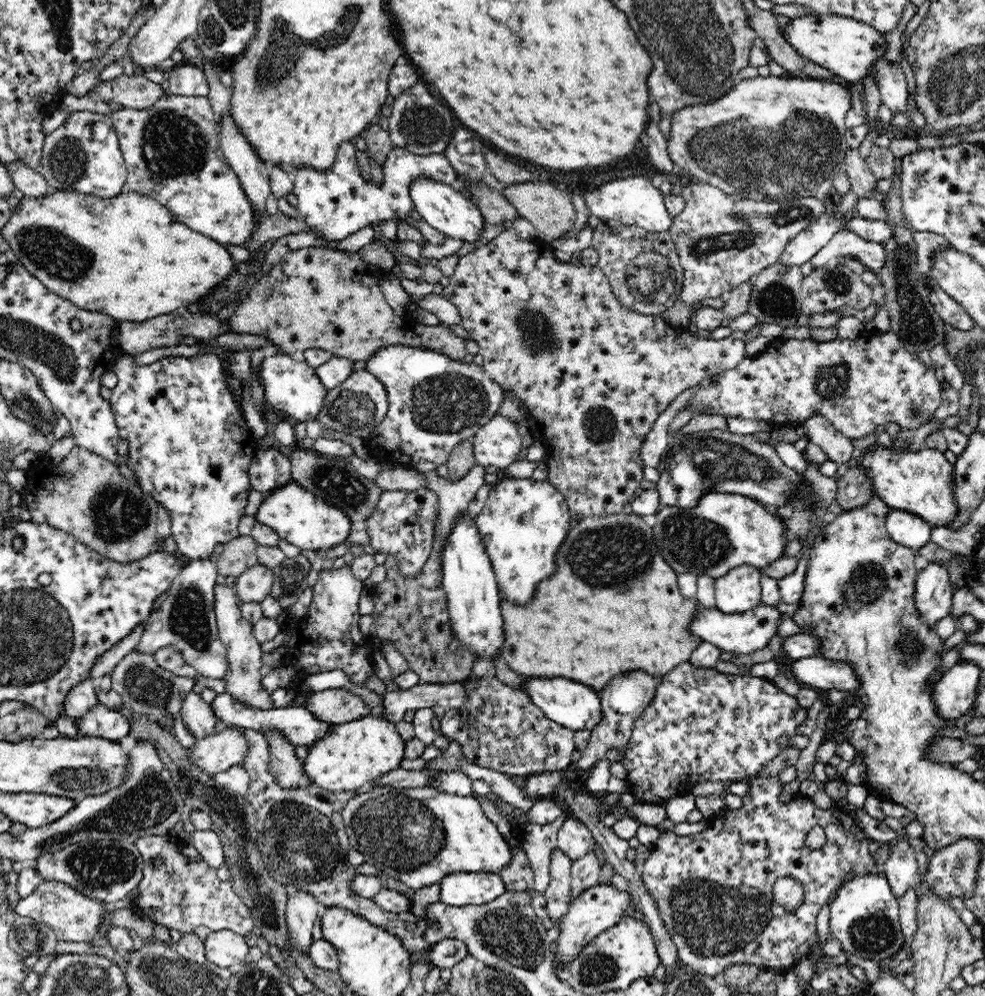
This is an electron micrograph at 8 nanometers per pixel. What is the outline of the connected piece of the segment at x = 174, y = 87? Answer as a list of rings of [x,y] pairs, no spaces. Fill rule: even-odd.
[[[185,62],[175,66],[167,73],[169,87],[167,94],[187,97],[207,97],[209,82],[202,68],[193,62]]]

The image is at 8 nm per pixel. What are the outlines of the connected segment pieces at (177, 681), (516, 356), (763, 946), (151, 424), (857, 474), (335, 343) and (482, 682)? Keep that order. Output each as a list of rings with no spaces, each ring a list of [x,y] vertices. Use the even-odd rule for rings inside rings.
[[[136,650],[122,658],[122,661],[113,669],[111,677],[112,689],[122,697],[124,706],[130,710],[139,714],[146,714],[154,721],[157,721],[162,715],[170,715],[174,719],[172,733],[179,740],[179,743],[186,748],[190,748],[197,741],[197,738],[187,731],[179,713],[184,698],[192,692],[192,688],[197,681],[203,681],[206,688],[215,691],[217,695],[226,692],[226,681],[224,679],[206,678],[200,675],[194,678],[180,676],[156,664],[153,655],[142,655]]]
[[[513,228],[503,229],[487,244],[474,249],[466,256],[459,257],[454,271],[454,274],[449,277],[450,284],[444,288],[441,295],[456,306],[460,313],[461,325],[478,343],[479,354],[483,358],[483,369],[489,377],[500,385],[505,393],[511,392],[522,402],[533,438],[545,448],[544,462],[548,469],[547,480],[564,495],[572,516],[607,517],[622,513],[624,504],[631,500],[634,490],[638,490],[644,478],[642,470],[645,465],[640,450],[642,450],[642,442],[646,440],[646,434],[650,432],[660,414],[670,406],[670,402],[680,392],[696,386],[702,380],[736,368],[748,356],[744,350],[746,342],[741,339],[734,339],[732,336],[722,338],[722,340],[698,338],[685,328],[668,324],[660,314],[642,314],[630,307],[622,306],[613,294],[608,278],[597,265],[587,263],[578,265],[576,261],[558,260],[553,250],[542,248],[540,241],[523,240],[518,231]]]
[[[777,776],[771,777],[755,777],[748,780],[748,787],[750,792],[746,796],[742,796],[742,806],[737,810],[726,810],[726,816],[718,816],[718,819],[710,821],[710,826],[700,833],[689,836],[676,835],[673,830],[660,832],[658,840],[654,843],[646,862],[642,864],[639,869],[644,884],[648,889],[648,892],[653,896],[653,900],[656,902],[656,907],[660,916],[662,917],[664,926],[667,933],[670,935],[672,942],[676,945],[678,958],[682,960],[689,968],[698,974],[706,974],[712,978],[721,979],[724,968],[730,968],[734,964],[753,964],[754,966],[760,966],[762,969],[772,969],[775,972],[791,970],[791,968],[805,958],[810,958],[811,962],[816,963],[820,958],[826,958],[824,955],[824,949],[818,943],[818,936],[816,935],[816,916],[818,916],[819,910],[828,903],[828,899],[832,896],[832,892],[838,890],[844,882],[850,880],[856,875],[868,874],[883,874],[885,870],[884,863],[888,860],[891,848],[889,843],[880,842],[880,847],[876,854],[871,855],[868,851],[868,845],[872,842],[871,838],[862,832],[860,826],[857,825],[857,821],[850,812],[840,809],[838,806],[823,810],[816,805],[813,799],[806,798],[801,795],[794,796],[788,802],[782,802],[778,799],[780,792],[782,792],[783,784],[779,781]],[[814,826],[822,826],[826,835],[826,843],[818,849],[810,849],[806,846],[806,836],[808,832],[814,828]],[[780,877],[792,877],[805,888],[805,900],[803,904],[792,912],[786,912],[784,908],[780,907],[774,901],[774,894],[772,892],[773,884],[775,880]]]
[[[122,353],[118,356],[112,371],[118,377],[117,385],[111,390],[109,403],[115,417],[115,424],[119,428],[120,439],[124,439],[129,444],[129,453],[127,454],[127,465],[134,471],[133,478],[144,492],[154,497],[159,504],[162,504],[168,512],[171,520],[171,532],[173,539],[177,544],[177,554],[183,554],[185,558],[190,560],[209,559],[214,552],[214,548],[218,544],[226,544],[234,538],[240,536],[238,531],[238,522],[244,516],[244,508],[248,504],[248,494],[250,494],[251,482],[249,481],[249,466],[251,465],[254,452],[260,446],[254,438],[254,434],[250,432],[250,428],[246,425],[246,420],[243,416],[237,399],[233,392],[229,389],[228,383],[225,381],[225,376],[222,368],[222,360],[219,355],[214,353],[206,353],[204,355],[196,355],[192,357],[183,356],[167,356],[162,357],[148,365],[135,365],[133,362],[134,356]]]
[[[854,465],[845,470],[837,482],[835,501],[844,510],[863,507],[874,495],[872,479],[866,475],[866,469]]]
[[[322,247],[289,250],[283,259],[270,268],[258,286],[253,286],[248,296],[238,303],[228,319],[229,327],[238,334],[265,336],[278,350],[288,355],[308,348],[319,348],[332,353],[334,357],[350,358],[362,363],[374,356],[378,348],[400,344],[440,351],[456,361],[463,361],[468,354],[465,340],[452,332],[448,324],[429,326],[419,323],[410,315],[396,314],[380,289],[382,277],[379,268],[364,262],[358,252]]]
[[[493,673],[480,678],[471,676],[462,684],[467,688],[467,702],[461,708],[446,709],[436,725],[438,734],[447,736],[449,742],[460,743],[471,762],[522,777],[564,771],[572,766],[574,731],[546,717],[526,692],[502,684]]]

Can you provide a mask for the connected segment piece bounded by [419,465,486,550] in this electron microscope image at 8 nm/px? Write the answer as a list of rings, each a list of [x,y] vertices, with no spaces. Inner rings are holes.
[[[474,466],[471,468],[462,480],[458,480],[458,482],[450,482],[448,479],[444,477],[440,477],[436,471],[420,471],[421,474],[420,479],[429,489],[432,489],[437,495],[439,500],[439,537],[442,540],[442,550],[443,550],[443,541],[448,538],[448,534],[452,532],[452,528],[454,528],[454,524],[456,524],[456,520],[458,520],[458,516],[460,514],[464,514],[464,510],[467,510],[468,505],[470,504],[470,500],[474,498],[474,494],[484,486],[484,474],[486,474],[486,470],[482,466]]]

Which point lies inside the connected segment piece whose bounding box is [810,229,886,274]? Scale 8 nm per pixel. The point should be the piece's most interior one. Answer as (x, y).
(844, 243)

